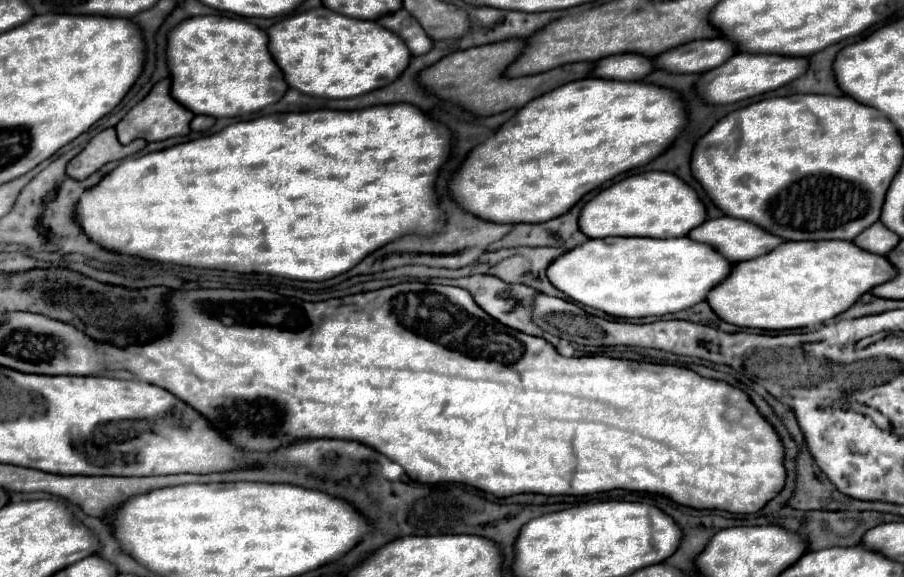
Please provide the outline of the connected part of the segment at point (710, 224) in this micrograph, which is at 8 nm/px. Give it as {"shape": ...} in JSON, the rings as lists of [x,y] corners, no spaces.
{"shape":[[[722,216],[722,218],[716,218],[716,220],[706,220],[702,222],[700,226],[696,226],[694,230],[688,232],[688,238],[694,240],[694,242],[702,242],[702,244],[708,244],[712,246],[718,254],[722,254],[728,262],[736,264],[736,262],[742,262],[742,260],[752,260],[752,258],[758,258],[766,252],[772,252],[778,244],[782,244],[784,240],[746,222],[746,220],[738,220],[738,218],[730,218],[730,216]]]}

